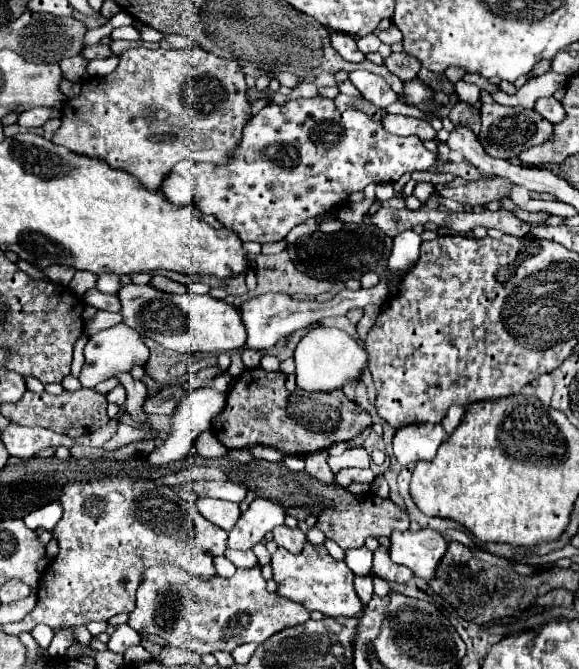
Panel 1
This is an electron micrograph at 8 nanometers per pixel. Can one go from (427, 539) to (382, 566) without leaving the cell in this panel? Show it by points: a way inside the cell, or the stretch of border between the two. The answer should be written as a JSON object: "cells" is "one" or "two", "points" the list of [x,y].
{"cells":"two","points":[[389,549],[391,560],[395,562],[395,564],[400,564],[402,567],[409,568],[409,570],[413,572],[414,576]]}

